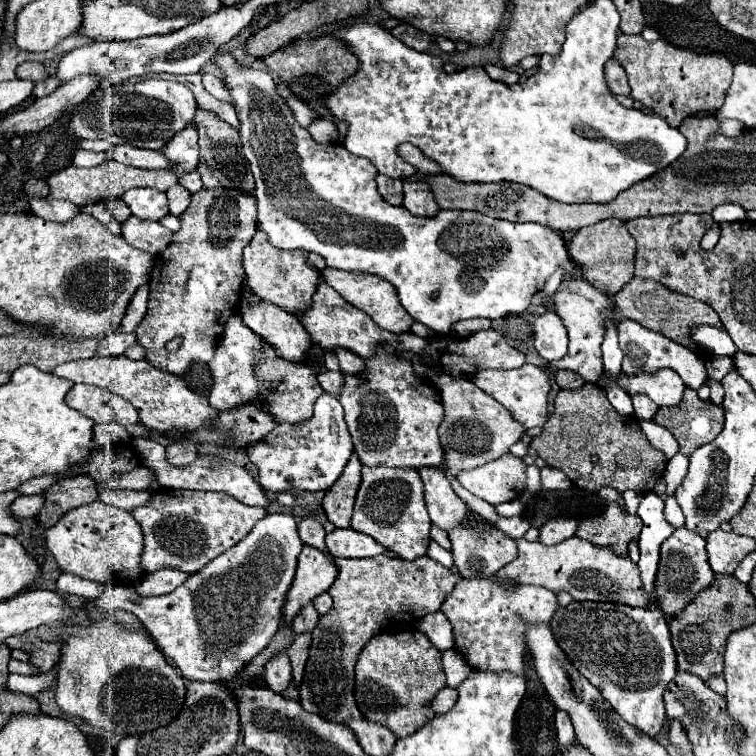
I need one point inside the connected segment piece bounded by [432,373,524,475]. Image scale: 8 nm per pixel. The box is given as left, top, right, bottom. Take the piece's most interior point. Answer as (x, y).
(476, 429)

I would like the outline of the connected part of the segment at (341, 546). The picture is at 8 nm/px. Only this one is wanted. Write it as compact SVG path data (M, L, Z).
M350 527L334 529L332 533L328 533L326 547L332 557L376 557L382 553L388 553L384 545Z

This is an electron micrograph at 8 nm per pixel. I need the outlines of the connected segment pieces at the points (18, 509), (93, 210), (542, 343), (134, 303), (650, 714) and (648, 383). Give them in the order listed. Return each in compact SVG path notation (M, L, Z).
M20 495L12 505L10 511L16 519L30 519L36 517L38 511L44 509L44 497L42 495Z
M88 203L88 205L82 206L81 210L94 215L106 229L110 229L116 235L120 235L120 223L112 217L112 213L104 207L104 203Z
M546 311L534 321L534 347L544 361L556 361L566 355L568 333L554 311Z
M142 285L140 289L136 289L136 293L132 295L132 301L128 303L128 309L126 309L126 315L120 323L120 327L116 329L116 333L132 333L138 323L142 321L142 317L146 315L146 303L148 303L148 293L150 293L150 287L148 285Z
M574 601L568 607L562 607L554 613L550 621L550 629L556 637L556 643L560 649L568 655L568 659L574 663L574 667L594 685L600 689L602 696L630 725L644 731L648 737L656 737L664 727L664 689L668 687L668 681L676 675L676 653L670 643L670 631L668 631L668 619L666 615L654 605L650 609L634 609L628 605L616 605L616 603L592 603L592 601Z
M658 369L656 373L642 373L636 377L626 377L620 373L616 381L628 395L646 393L658 407L678 405L686 389L680 375L672 369Z

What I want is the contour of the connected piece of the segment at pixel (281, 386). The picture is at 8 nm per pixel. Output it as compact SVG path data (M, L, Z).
M236 315L226 321L224 335L216 347L214 359L210 361L210 371L214 379L210 405L220 413L246 403L260 403L276 423L302 423L304 419L312 417L314 401L320 397L320 393L324 393L308 361L288 361L280 357L276 351L272 351L272 345L268 345L260 335L252 333L242 317Z

